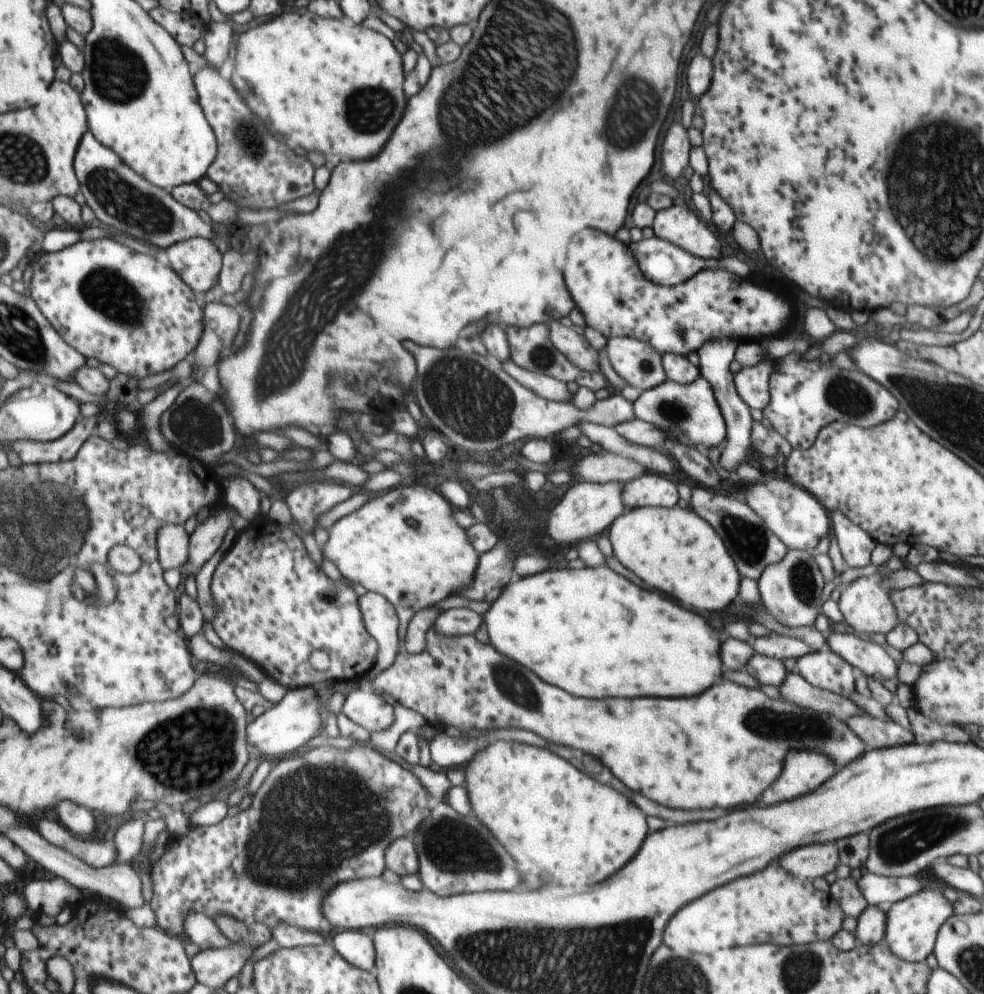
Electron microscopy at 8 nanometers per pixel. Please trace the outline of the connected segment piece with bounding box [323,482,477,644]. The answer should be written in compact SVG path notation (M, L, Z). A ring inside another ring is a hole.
M408 482L393 487L381 498L371 499L353 513L341 518L331 527L323 548L323 556L329 559L351 583L361 584L365 590L384 596L398 618L398 642L404 642L407 622L421 608L432 606L447 596L466 591L474 580L477 554L465 530L453 520L453 512L445 498L428 488L426 483Z

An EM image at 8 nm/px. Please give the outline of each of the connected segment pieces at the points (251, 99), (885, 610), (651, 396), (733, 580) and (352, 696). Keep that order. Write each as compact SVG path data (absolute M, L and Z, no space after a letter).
M289 10L287 13L279 13L279 16L273 20L264 23L258 27L248 29L246 28L241 33L235 45L236 54L234 57L235 68L231 74L235 86L239 89L239 92L243 96L247 96L247 102L251 104L251 108L263 116L263 122L266 127L270 128L270 131L280 140L283 144L286 144L289 148L297 150L302 148L307 151L315 150L320 152L326 158L335 159L336 161L341 158L343 162L349 160L349 162L359 162L359 160L369 160L373 158L381 146L387 142L391 130L397 126L401 114L403 114L403 108L405 108L405 100L403 100L403 92L401 92L401 84L403 84L403 72L401 72L401 56L395 52L393 44L385 38L385 36L377 33L370 28L361 26L361 23L355 24L349 22L346 19L335 20L326 19L318 14L313 14L311 11L306 12L304 15L299 15Z
M859 576L840 587L837 600L842 621L855 632L887 634L897 624L895 610L877 582L875 576Z
M701 375L686 385L665 381L657 387L642 391L632 402L632 409L634 418L673 431L678 436L675 441L684 445L700 444L708 449L721 445L726 435L726 426L714 399L712 386Z
M675 505L673 508L635 507L618 516L610 524L606 532L612 548L612 555L619 564L633 572L643 584L655 588L681 604L693 606L699 611L720 611L735 601L737 586L739 586L736 562L729 558L730 552L722 543L718 533L707 521L697 516L692 510L685 510L685 505Z
M367 688L347 694L342 712L369 733L385 730L393 722L392 706Z

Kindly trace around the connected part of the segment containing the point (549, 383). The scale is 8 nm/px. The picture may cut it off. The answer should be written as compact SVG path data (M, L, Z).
M511 359L499 363L519 384L524 385L531 392L543 397L545 400L552 400L556 403L569 403L573 398L574 387L563 381L529 372L519 368Z

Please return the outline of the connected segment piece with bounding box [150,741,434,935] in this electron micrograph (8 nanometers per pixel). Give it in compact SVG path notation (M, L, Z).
M332 741L330 745L313 747L297 758L285 758L283 762L279 762L273 768L275 770L269 771L271 774L265 778L258 792L253 794L252 803L247 810L237 813L233 817L225 817L216 825L191 827L184 838L177 836L168 851L154 864L151 870L153 897L150 903L161 929L175 935L184 934L184 916L189 911L199 911L209 915L213 920L219 915L231 915L250 925L261 923L263 926L272 927L279 922L284 922L302 930L331 935L336 931L322 913L323 897L333 887L338 887L339 883L346 880L379 877L381 870L383 870L383 854L386 854L386 848L393 844L394 840L403 839L407 832L414 834L419 823L423 823L434 802L415 775L394 761L385 758L377 748L368 742L356 742L348 748L342 748L341 745L339 746Z

